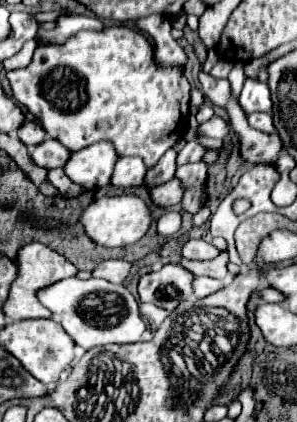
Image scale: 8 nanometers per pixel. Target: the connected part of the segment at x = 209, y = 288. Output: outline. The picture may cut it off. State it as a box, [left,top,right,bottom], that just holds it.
[193,277,227,297]

